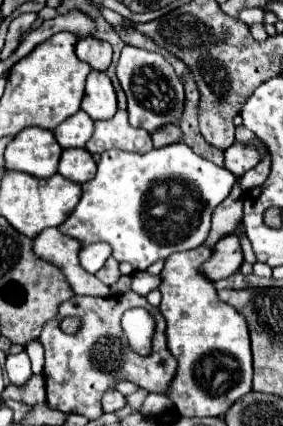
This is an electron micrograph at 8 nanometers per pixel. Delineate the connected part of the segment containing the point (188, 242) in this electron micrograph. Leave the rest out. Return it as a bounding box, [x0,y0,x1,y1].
[59,143,237,271]

